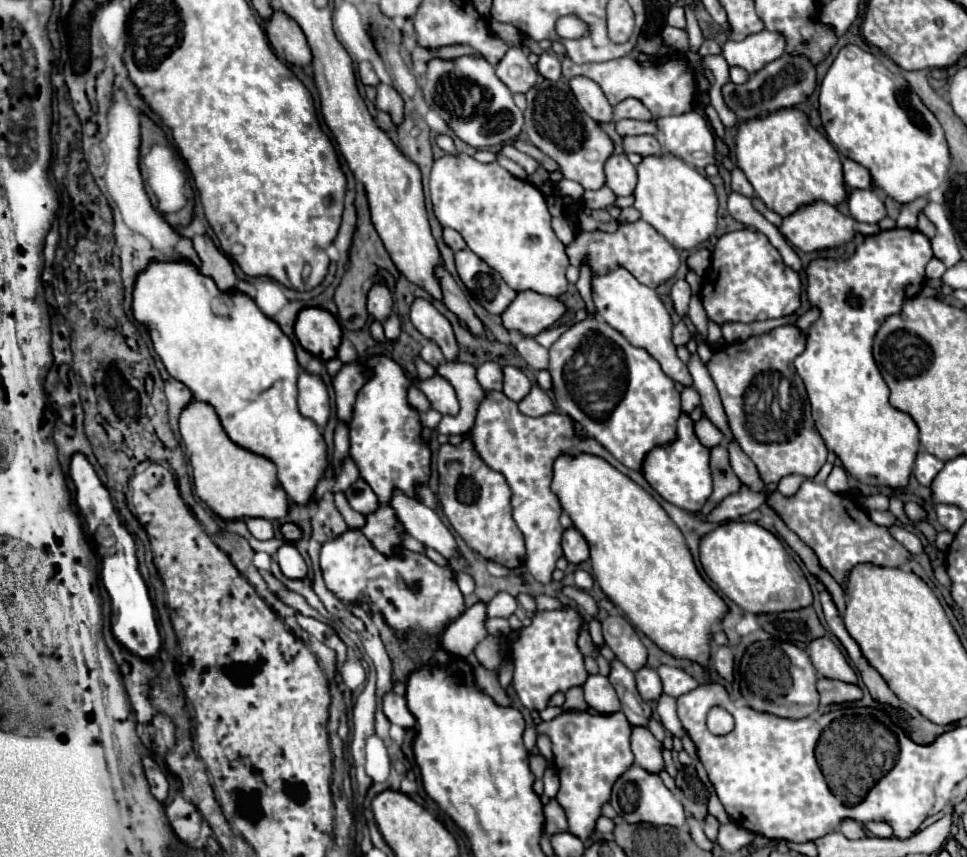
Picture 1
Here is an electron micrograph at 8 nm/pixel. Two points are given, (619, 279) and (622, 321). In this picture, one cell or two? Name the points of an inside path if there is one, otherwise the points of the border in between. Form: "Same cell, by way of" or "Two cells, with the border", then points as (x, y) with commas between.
Same cell, by way of (627, 323)

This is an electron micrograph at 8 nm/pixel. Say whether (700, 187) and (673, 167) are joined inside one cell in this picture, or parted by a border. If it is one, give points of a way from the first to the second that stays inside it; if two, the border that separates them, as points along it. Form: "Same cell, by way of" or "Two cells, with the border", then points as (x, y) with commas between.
Same cell, by way of (687, 176)

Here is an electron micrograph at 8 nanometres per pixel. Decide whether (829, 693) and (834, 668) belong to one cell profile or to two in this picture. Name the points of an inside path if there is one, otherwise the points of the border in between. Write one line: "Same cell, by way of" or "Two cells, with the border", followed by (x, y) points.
Two cells, with the border (819, 677), (829, 678), (830, 680), (840, 682), (847, 682), (851, 685), (857, 685)

